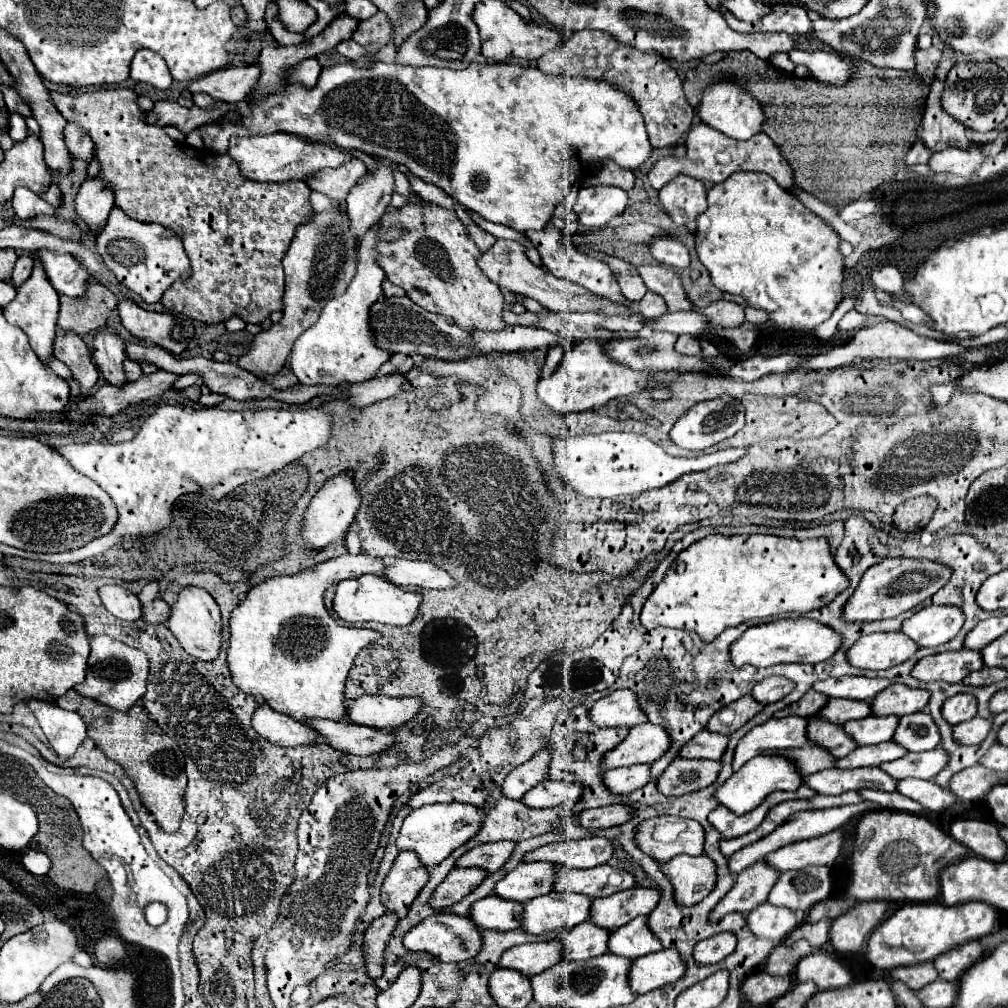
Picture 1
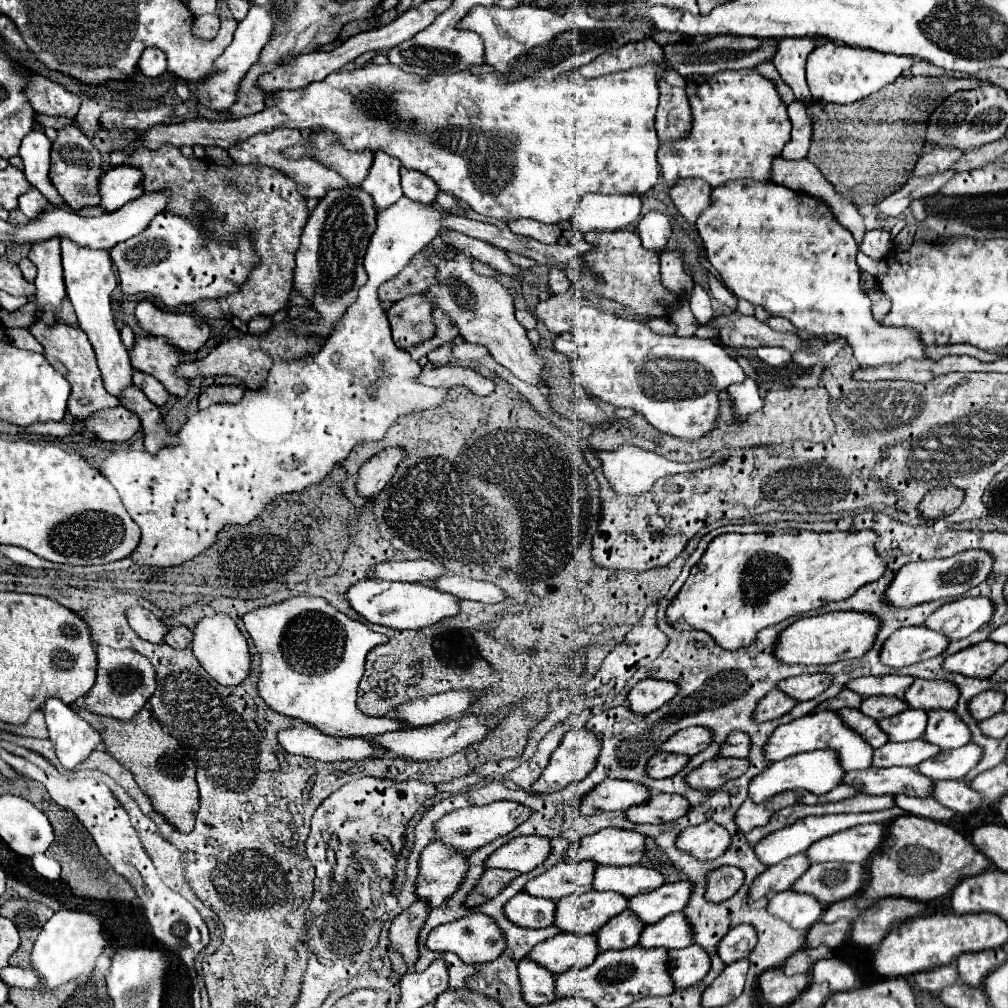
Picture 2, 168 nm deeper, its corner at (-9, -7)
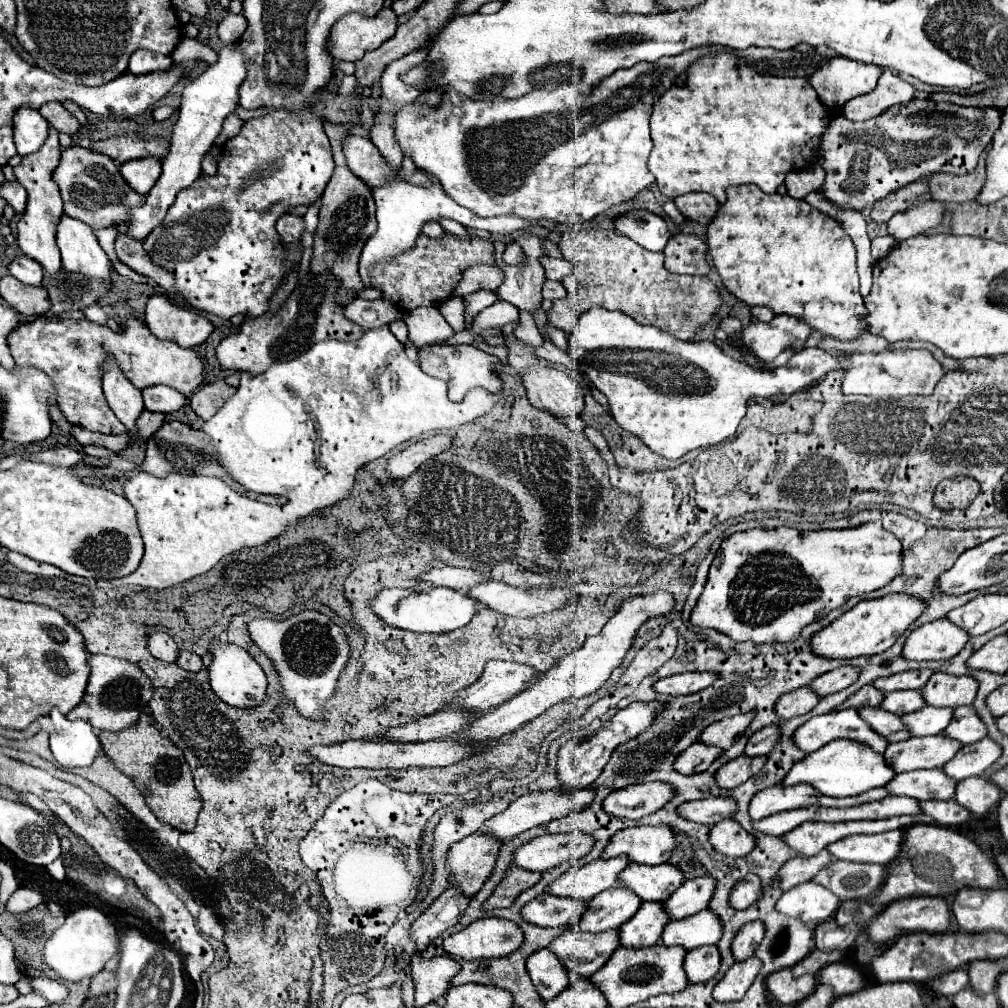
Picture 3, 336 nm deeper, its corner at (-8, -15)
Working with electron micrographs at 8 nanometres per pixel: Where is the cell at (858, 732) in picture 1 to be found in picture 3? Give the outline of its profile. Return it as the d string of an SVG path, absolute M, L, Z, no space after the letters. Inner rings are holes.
M924 706L922 710L904 714L902 720L912 728L912 736L934 736L942 734L944 728L950 724L954 710L952 708L934 708Z

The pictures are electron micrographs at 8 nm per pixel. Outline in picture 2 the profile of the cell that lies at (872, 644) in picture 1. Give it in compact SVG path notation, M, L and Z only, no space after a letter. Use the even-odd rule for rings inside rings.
M909 626L897 630L885 640L879 660L891 668L905 668L939 656L947 644L949 640L945 640L945 636L939 632L933 632L925 626Z

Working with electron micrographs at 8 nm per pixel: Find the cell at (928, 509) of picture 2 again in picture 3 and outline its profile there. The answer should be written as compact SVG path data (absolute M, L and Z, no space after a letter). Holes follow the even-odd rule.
M970 476L948 478L938 484L934 492L934 504L944 512L950 512L954 508L964 510L978 496L978 492L980 492L980 484L976 478Z

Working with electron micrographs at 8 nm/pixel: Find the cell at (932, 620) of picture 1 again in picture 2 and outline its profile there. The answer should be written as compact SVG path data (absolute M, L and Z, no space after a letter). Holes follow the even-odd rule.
M963 598L943 604L927 620L925 628L941 632L949 640L961 640L991 620L993 602L987 598Z

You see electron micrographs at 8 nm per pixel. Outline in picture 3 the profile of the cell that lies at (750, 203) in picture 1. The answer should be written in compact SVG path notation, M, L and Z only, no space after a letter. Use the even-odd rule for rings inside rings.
M754 184L748 186L732 186L728 188L728 200L726 204L720 206L716 218L712 220L712 226L708 226L708 246L710 246L710 256L714 260L716 270L720 272L720 278L724 282L724 286L742 302L750 304L750 306L770 306L774 310L774 314L788 314L788 316L796 316L800 320L808 320L808 324L812 324L812 328L816 328L816 332L824 334L824 336L832 336L838 340L852 340L858 334L862 334L864 322L862 316L866 316L866 308L864 308L864 300L858 292L858 272L856 272L856 248L850 240L850 236L844 232L844 228L840 228L840 224L836 224L836 220L832 220L830 216L818 212L816 208L812 208L808 202L804 200L794 200L788 194L780 196L780 194L764 194L760 188L756 188Z

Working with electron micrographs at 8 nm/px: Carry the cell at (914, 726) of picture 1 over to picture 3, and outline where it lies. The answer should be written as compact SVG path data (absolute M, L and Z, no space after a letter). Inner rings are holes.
M968 704L968 706L958 706L954 710L952 724L944 730L944 734L960 740L962 744L972 744L972 742L984 738L988 734L988 728L982 722L982 718L978 716L976 708L972 704Z

